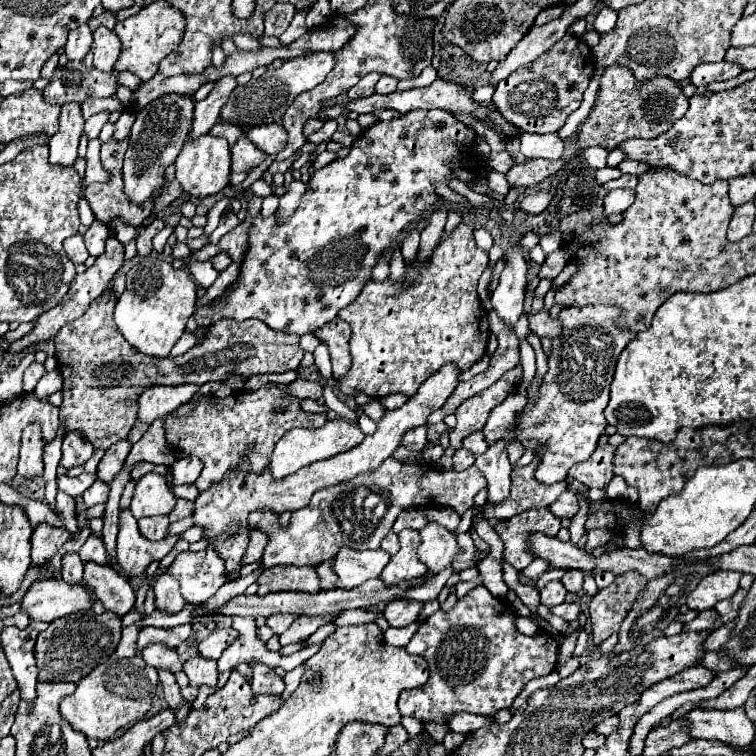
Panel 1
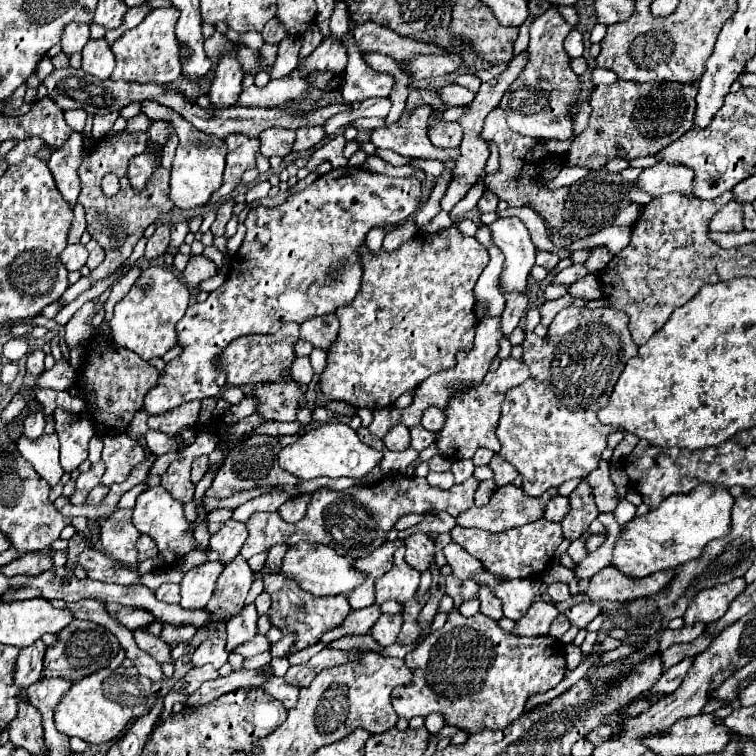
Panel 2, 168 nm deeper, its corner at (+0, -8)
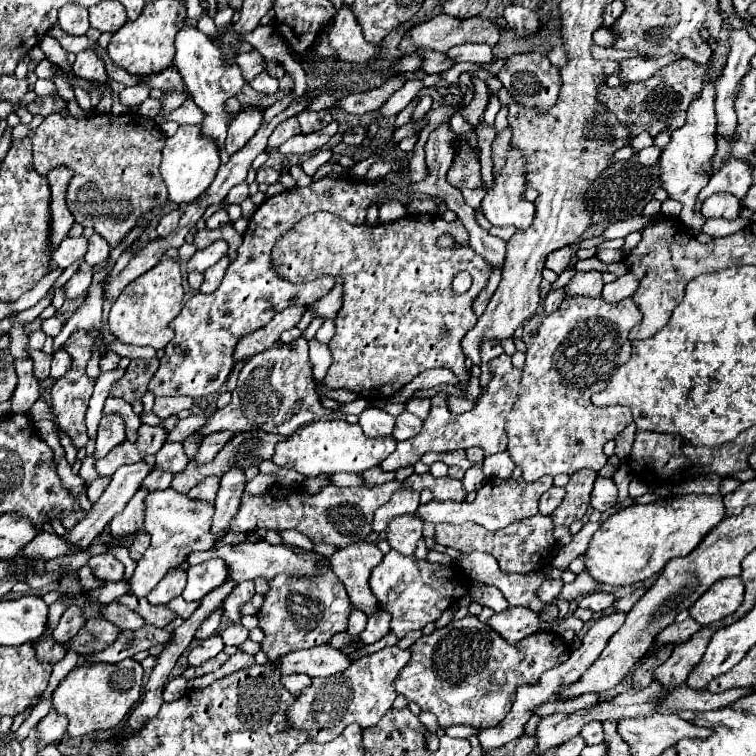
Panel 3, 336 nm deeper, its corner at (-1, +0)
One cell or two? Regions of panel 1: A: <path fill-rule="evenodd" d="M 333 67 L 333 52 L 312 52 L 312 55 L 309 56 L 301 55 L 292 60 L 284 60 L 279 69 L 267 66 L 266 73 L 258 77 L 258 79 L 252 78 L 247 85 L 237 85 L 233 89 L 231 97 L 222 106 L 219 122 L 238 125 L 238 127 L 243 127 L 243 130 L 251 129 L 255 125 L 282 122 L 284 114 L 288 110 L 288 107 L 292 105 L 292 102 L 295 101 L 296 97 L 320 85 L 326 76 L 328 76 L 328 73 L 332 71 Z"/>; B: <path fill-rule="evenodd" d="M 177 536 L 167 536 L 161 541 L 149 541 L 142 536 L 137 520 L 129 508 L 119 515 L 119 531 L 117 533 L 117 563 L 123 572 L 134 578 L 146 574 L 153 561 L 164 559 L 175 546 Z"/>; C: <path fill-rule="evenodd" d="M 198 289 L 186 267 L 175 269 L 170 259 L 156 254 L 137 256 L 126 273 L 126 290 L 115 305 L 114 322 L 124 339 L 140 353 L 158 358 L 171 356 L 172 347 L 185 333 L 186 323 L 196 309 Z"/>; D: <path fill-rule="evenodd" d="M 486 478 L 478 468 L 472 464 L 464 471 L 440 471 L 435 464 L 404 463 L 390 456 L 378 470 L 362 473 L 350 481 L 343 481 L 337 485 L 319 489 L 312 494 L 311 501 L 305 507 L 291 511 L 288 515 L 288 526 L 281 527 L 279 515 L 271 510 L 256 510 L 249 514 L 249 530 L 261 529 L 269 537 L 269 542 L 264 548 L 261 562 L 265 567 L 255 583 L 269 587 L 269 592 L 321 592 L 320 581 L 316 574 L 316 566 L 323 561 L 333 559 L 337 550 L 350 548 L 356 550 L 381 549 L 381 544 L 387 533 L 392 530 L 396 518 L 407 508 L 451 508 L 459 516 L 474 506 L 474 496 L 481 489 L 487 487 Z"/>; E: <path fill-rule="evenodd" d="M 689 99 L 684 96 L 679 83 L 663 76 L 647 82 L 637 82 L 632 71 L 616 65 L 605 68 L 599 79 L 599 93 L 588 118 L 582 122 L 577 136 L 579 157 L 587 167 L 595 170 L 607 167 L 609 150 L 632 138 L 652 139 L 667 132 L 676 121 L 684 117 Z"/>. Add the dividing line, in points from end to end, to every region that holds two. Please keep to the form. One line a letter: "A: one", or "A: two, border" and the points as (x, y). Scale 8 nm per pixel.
A: one
B: one
C: one
D: two, border (265, 568), (276, 564), (311, 565), (314, 568)
E: two, border (608, 150), (603, 146), (592, 145), (580, 151)

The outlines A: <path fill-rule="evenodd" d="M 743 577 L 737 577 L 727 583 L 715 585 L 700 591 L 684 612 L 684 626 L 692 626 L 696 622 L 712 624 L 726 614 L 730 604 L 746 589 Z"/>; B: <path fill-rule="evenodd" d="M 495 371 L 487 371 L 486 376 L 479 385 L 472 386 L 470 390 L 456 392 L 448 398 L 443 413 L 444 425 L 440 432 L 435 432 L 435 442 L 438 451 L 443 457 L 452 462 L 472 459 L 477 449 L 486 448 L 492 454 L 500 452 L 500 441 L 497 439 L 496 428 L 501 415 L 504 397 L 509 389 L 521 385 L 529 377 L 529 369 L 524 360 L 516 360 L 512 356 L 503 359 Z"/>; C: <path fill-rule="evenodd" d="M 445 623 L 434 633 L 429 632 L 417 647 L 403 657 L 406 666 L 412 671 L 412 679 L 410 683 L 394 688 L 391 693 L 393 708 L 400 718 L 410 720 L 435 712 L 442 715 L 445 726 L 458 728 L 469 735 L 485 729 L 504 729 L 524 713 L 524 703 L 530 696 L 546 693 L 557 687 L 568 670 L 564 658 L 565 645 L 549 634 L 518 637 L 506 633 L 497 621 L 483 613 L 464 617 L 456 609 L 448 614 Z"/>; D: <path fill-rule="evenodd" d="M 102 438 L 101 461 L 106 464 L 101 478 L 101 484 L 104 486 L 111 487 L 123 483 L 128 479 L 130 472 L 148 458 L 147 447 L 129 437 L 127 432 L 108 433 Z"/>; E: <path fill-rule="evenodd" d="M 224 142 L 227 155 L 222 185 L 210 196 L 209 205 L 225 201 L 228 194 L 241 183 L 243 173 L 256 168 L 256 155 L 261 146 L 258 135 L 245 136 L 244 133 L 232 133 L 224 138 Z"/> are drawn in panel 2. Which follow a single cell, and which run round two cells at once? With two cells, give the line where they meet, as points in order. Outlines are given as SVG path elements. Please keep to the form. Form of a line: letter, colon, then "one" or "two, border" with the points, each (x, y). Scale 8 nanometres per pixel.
A: one
B: one
C: one
D: one
E: one

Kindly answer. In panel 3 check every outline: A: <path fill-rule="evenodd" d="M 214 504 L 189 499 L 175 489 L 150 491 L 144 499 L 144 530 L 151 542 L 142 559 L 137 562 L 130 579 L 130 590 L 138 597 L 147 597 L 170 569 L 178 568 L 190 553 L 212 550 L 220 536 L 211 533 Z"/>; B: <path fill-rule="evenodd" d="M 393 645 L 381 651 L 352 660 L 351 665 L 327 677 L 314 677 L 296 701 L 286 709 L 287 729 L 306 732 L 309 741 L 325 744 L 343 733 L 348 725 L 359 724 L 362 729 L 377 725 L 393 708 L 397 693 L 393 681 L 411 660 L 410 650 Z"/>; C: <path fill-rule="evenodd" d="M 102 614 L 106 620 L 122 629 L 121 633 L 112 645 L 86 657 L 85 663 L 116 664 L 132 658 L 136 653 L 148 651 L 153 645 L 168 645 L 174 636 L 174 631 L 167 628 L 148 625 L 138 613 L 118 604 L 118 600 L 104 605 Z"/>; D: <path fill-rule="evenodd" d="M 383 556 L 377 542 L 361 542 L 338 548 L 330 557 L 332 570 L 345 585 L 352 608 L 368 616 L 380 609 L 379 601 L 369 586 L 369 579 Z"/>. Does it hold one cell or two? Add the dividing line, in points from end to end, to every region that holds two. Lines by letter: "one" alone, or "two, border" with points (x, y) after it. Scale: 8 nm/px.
A: one
B: one
C: two, border (147, 625), (138, 631), (122, 630)
D: one

